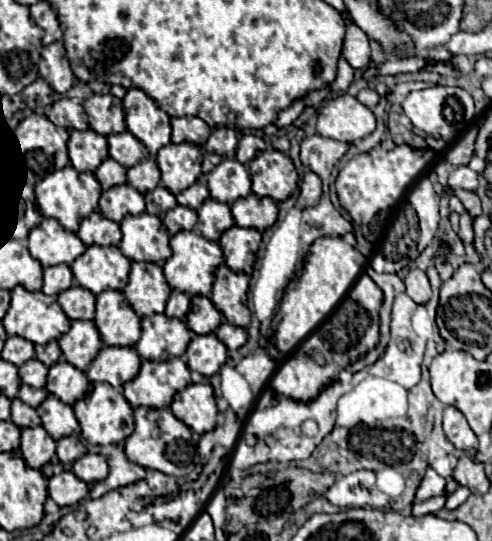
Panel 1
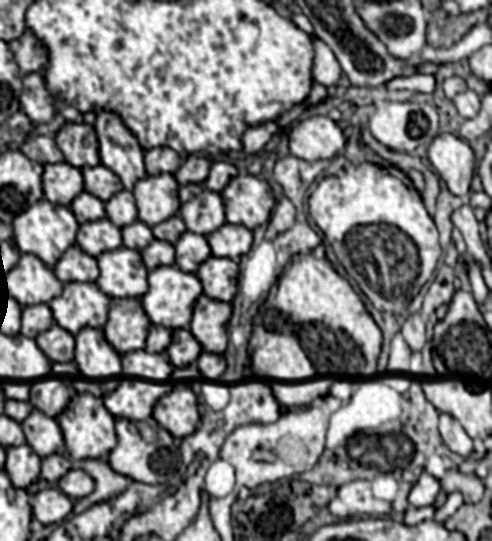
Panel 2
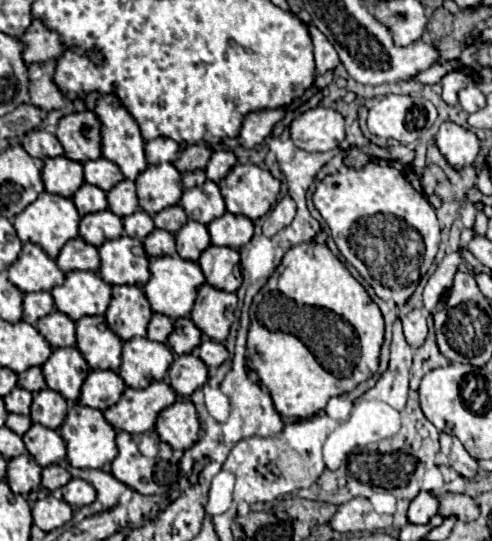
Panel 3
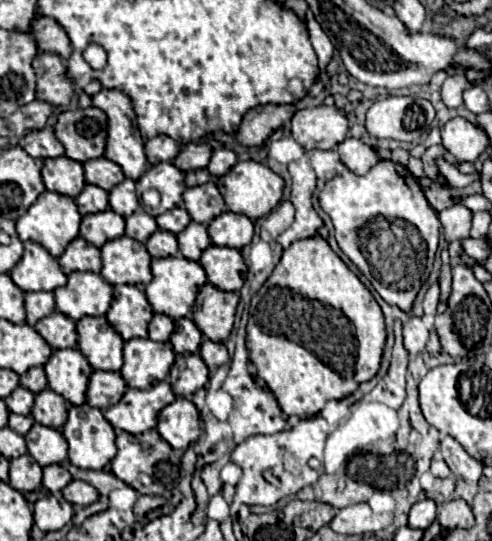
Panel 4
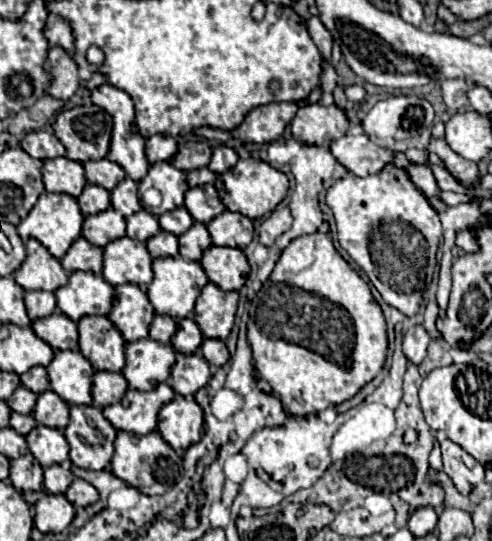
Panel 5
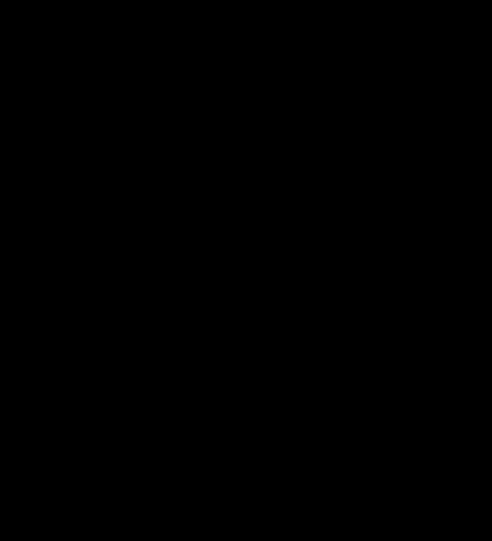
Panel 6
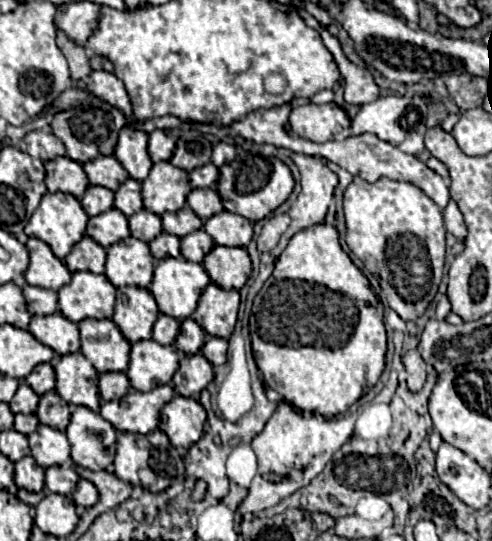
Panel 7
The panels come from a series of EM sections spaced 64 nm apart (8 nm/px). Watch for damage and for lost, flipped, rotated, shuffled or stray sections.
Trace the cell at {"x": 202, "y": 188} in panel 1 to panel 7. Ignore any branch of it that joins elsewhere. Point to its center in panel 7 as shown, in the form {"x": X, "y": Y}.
{"x": 180, "y": 223}

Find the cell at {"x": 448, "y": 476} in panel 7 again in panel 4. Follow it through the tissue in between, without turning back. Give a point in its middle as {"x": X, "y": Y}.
{"x": 458, "y": 460}

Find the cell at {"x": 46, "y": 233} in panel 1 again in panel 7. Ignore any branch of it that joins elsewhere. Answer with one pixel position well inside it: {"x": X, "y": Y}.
{"x": 46, "y": 271}

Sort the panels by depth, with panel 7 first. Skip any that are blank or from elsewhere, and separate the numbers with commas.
7, 5, 4, 3, 2, 1

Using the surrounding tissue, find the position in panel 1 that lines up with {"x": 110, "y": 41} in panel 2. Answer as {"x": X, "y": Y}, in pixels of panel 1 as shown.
{"x": 141, "y": 12}

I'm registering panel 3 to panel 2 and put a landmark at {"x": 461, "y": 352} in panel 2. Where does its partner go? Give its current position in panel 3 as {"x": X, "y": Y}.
{"x": 461, "y": 335}

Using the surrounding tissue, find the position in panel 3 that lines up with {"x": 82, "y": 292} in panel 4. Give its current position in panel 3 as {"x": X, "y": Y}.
{"x": 82, "y": 292}

